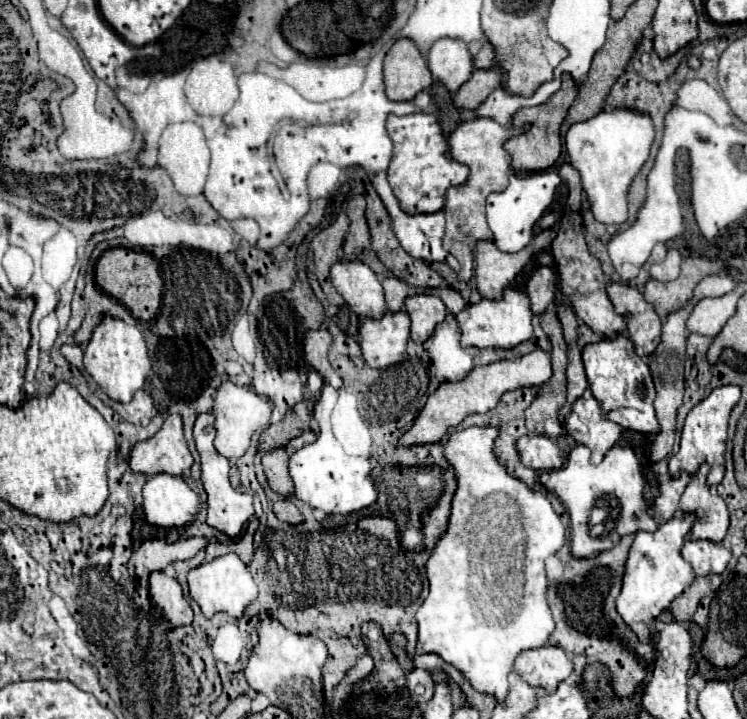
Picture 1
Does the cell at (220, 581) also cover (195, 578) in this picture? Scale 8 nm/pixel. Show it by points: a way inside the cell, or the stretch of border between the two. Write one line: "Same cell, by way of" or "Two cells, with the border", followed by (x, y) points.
Same cell, by way of (208, 579)

